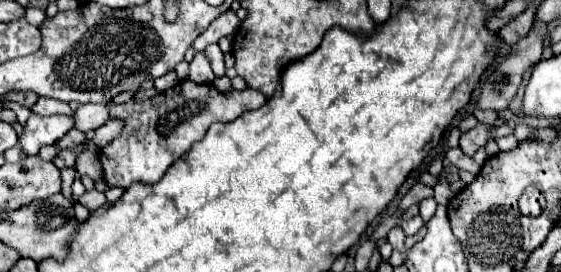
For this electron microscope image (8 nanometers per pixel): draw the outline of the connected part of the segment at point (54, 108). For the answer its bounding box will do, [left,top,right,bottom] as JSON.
[30,98,73,116]

